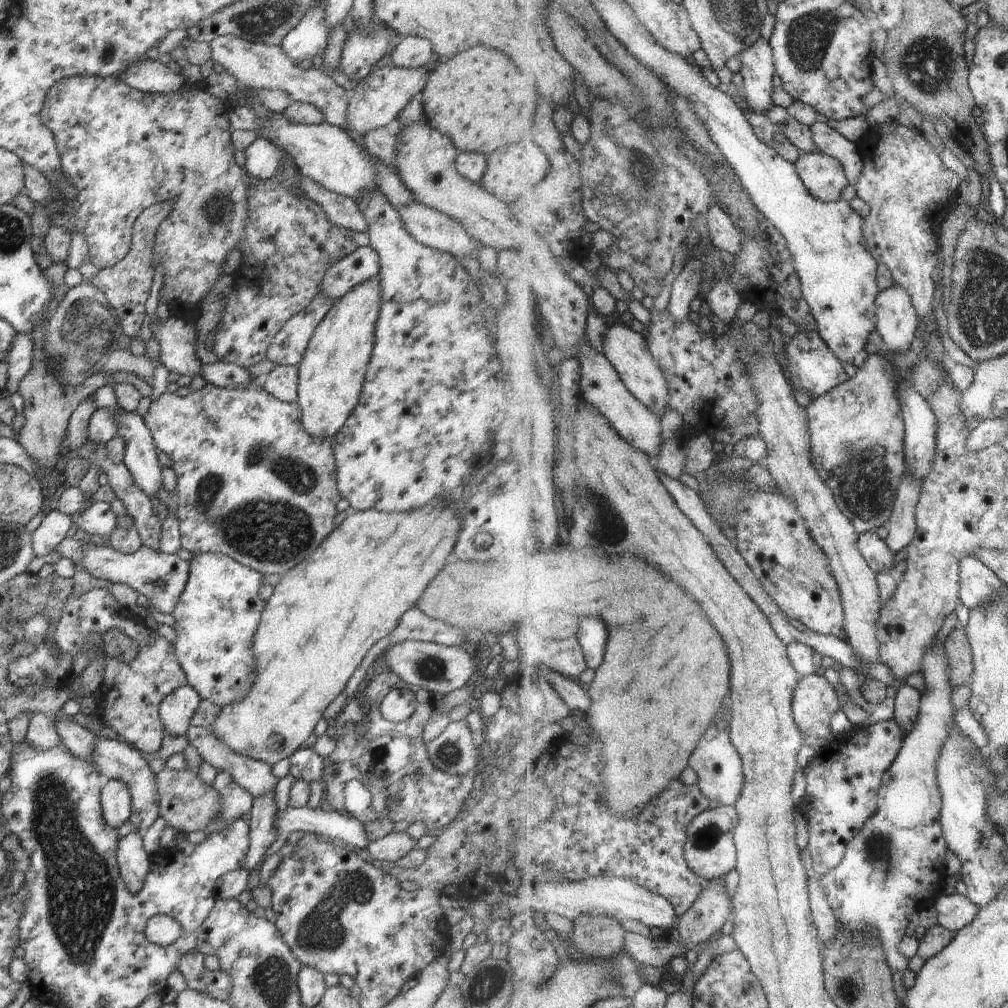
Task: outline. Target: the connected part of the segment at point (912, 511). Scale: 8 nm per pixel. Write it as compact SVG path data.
M910 470L903 478L902 484L899 488L899 495L895 506L896 514L892 516L892 532L888 538L888 544L894 552L900 552L914 542L917 533L917 508L923 493L922 480L918 479Z

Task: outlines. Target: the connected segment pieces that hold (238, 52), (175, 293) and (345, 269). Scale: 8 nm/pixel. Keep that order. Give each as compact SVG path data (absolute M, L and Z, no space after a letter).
M224 35L209 42L211 58L223 66L240 84L248 89L281 90L293 101L313 104L324 113L325 121L338 128L349 130L347 123L347 106L350 92L339 86L325 70L313 66L311 69L302 69L294 65L291 58L285 55L281 46L255 43L240 37Z
M80 76L60 79L53 84L44 99L40 118L42 124L50 129L57 142L58 154L61 158L61 171L67 176L67 180L71 183L74 190L72 199L66 198L65 194L52 182L51 186L51 208L47 208L44 213L47 220L51 224L56 224L68 229L71 233L81 233L85 236L89 246L89 261L99 269L107 269L113 267L120 262L129 252L132 245L133 224L143 210L156 203L173 202L170 214L160 223L155 232L155 250L154 261L160 257L165 268L166 282L164 282L165 297L167 307L170 309L171 316L180 317L193 323L201 315L202 299L213 283L222 275L222 263L226 260L226 256L237 248L238 241L244 232L245 220L247 219L247 190L245 167L240 167L234 161L234 150L231 134L233 128L228 122L228 110L234 107L228 100L222 100L209 92L204 92L200 88L200 84L189 84L190 87L180 87L176 92L158 94L151 92L142 92L141 90L128 86L122 79L118 77L95 77Z
M370 246L358 247L327 270L319 290L324 298L338 300L357 284L378 274L378 253Z

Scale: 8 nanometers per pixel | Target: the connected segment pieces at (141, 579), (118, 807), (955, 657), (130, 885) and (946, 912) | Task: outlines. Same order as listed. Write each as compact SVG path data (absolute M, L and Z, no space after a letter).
M66 537L54 551L60 554L61 558L70 558L76 570L84 569L94 578L122 583L133 588L138 594L144 594L149 600L148 609L165 615L171 615L176 608L189 577L189 561L180 559L178 555L161 553L144 546L134 554L125 555L108 545L85 545L84 541Z
M110 779L101 790L101 807L106 824L118 830L131 815L128 785L121 780Z
M958 625L947 637L945 646L951 661L953 686L968 685L975 673L975 658L967 627Z
M135 830L117 844L117 865L127 889L138 894L143 889L151 856L142 847L142 833Z
M942 894L936 908L939 912L940 924L957 933L970 926L979 916L982 909L969 896L958 894Z

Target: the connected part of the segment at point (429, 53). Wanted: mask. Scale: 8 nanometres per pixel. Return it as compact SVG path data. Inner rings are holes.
M406 37L391 54L392 64L399 67L424 67L434 56L432 43L427 38Z

